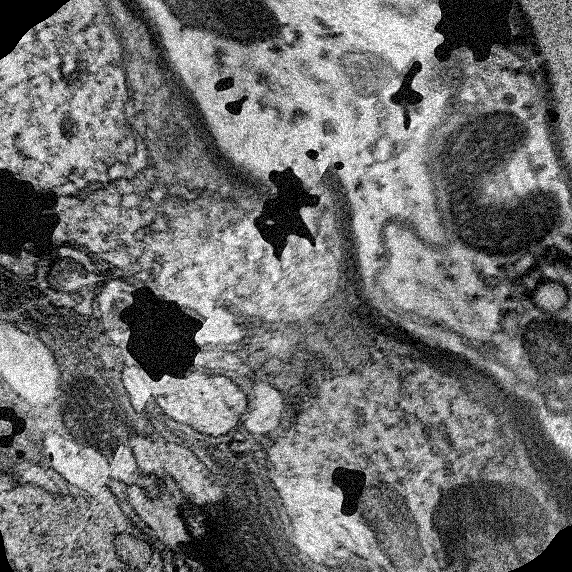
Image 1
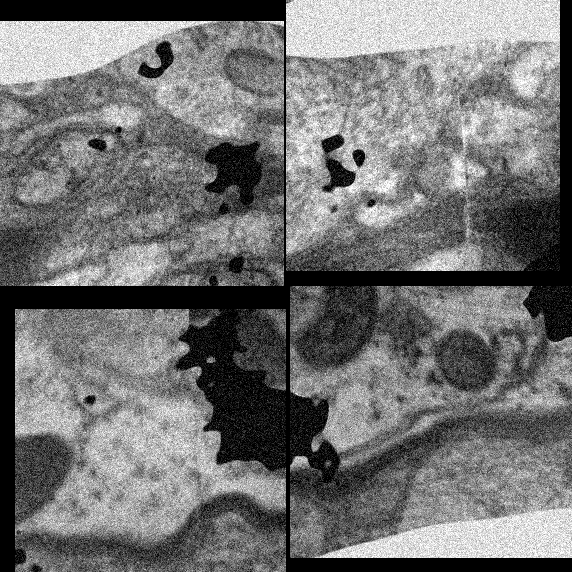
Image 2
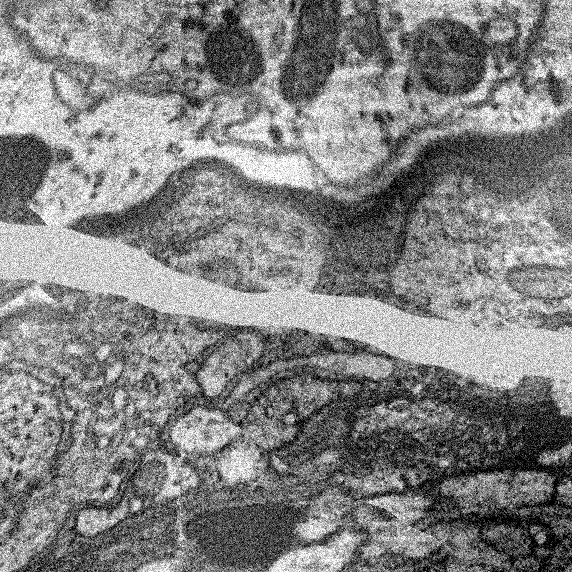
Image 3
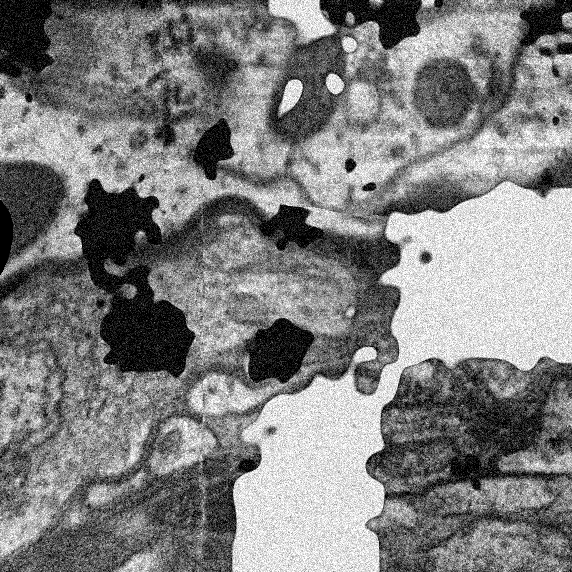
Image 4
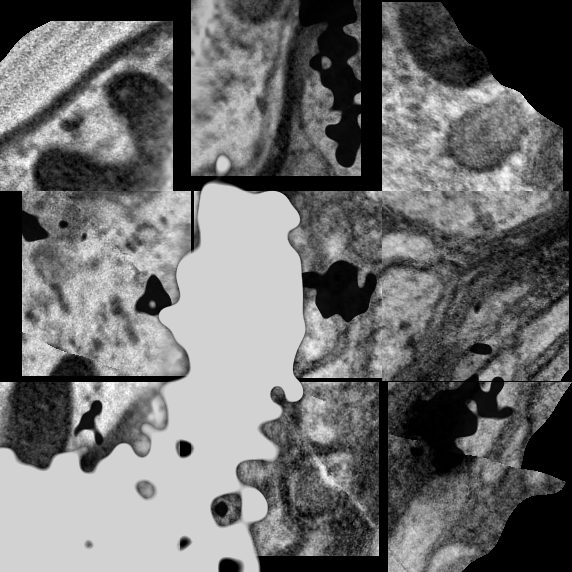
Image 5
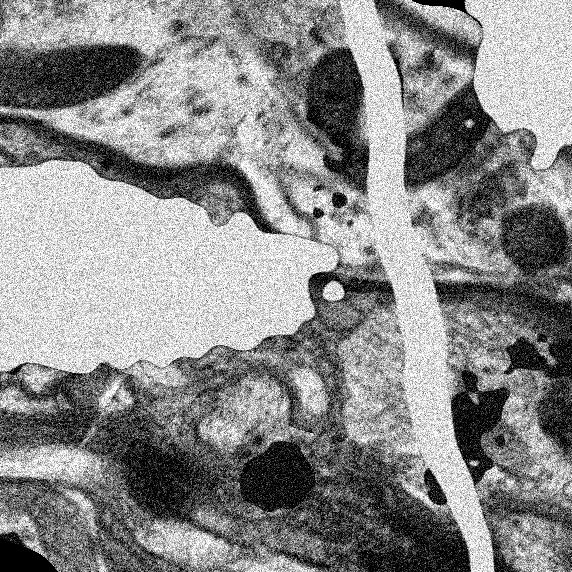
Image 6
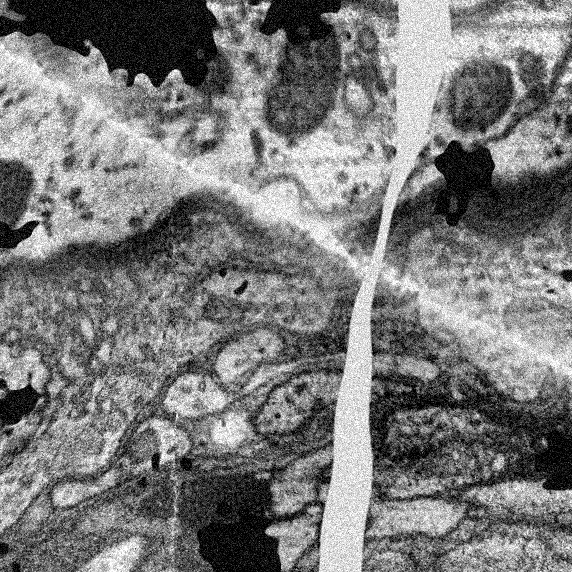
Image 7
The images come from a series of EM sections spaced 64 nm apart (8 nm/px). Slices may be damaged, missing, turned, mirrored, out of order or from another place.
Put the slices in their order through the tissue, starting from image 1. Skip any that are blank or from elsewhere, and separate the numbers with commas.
1, 5, 6, 2, 3, 7, 4

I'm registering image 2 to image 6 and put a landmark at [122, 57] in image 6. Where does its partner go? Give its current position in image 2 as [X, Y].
[54, 443]

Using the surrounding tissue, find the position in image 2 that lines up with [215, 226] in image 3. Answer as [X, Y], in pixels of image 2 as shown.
[239, 570]

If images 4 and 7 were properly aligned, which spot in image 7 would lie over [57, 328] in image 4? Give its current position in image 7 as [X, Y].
[43, 328]

